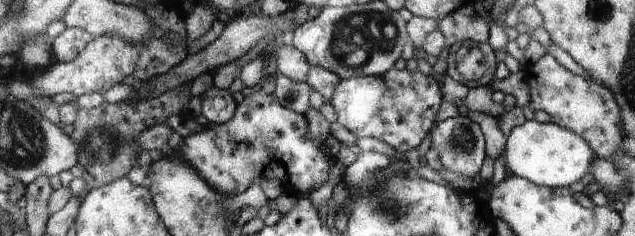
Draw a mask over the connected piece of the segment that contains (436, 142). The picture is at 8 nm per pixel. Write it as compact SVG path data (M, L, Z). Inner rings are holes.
M456 116L452 119L445 119L437 122L429 131L428 147L436 151L436 155L440 158L440 163L450 171L462 175L464 179L473 179L476 173L480 173L480 168L485 154L485 137L481 127L469 116Z

